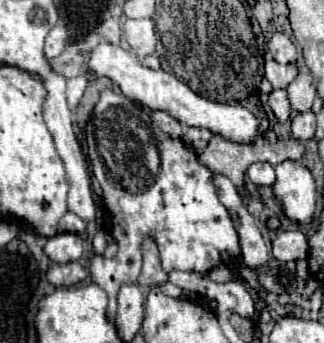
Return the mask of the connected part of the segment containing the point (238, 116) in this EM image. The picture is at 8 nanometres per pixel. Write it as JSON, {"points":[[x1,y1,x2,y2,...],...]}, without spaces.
{"points":[[101,43,101,45,97,45,91,51,91,55,89,55,87,67,95,75,107,77,115,85,119,85,121,93,125,97,129,97,131,101,137,101,141,105,147,105,149,109,167,111,179,123,185,123,185,125,191,125,191,127,205,127,211,133,219,133,225,139,231,139,231,141,237,141,237,143,249,143,249,141,255,141,255,137,257,137,257,125,259,125,259,121,255,119,255,115,249,109,241,107,239,103,237,105,221,105,221,103,203,99,197,93,193,93,175,75,171,75,171,73,167,73,163,69,153,71,153,69,141,65,141,61,133,53,121,49,119,45,113,45,113,43]]}

